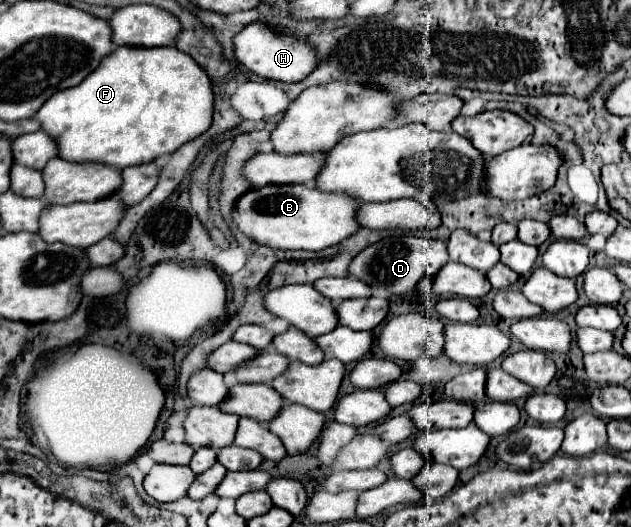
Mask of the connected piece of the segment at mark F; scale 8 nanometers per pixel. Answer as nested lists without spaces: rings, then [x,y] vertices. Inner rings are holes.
[[[119,46],[81,85],[57,93],[53,101],[45,101],[37,111],[37,121],[41,121],[41,127],[57,141],[59,157],[79,163],[101,161],[125,169],[173,153],[177,147],[205,133],[213,123],[213,89],[201,65],[175,46],[153,49]]]

